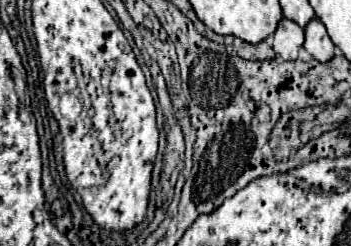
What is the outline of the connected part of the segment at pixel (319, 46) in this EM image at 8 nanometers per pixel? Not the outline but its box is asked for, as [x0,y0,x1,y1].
[303,18,335,62]

